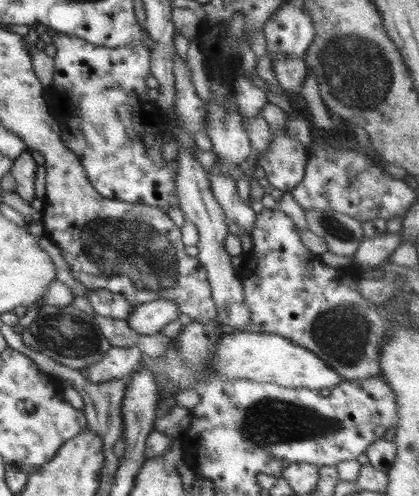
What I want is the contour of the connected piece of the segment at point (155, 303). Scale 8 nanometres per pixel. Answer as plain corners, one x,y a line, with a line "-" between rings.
158,299
136,305
136,310
126,322
134,332
151,335
177,320
180,314
174,300

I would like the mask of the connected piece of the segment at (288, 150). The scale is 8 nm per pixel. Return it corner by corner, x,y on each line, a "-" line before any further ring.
287,133
275,137
264,154
257,154
257,167
264,168
272,188
292,191
303,180
308,148

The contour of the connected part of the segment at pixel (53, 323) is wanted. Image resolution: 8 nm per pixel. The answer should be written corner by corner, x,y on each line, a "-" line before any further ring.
73,303
63,307
44,305
38,310
35,321
28,329
41,342
40,351
48,358
78,371
102,360
111,347
94,322
94,317
76,309

